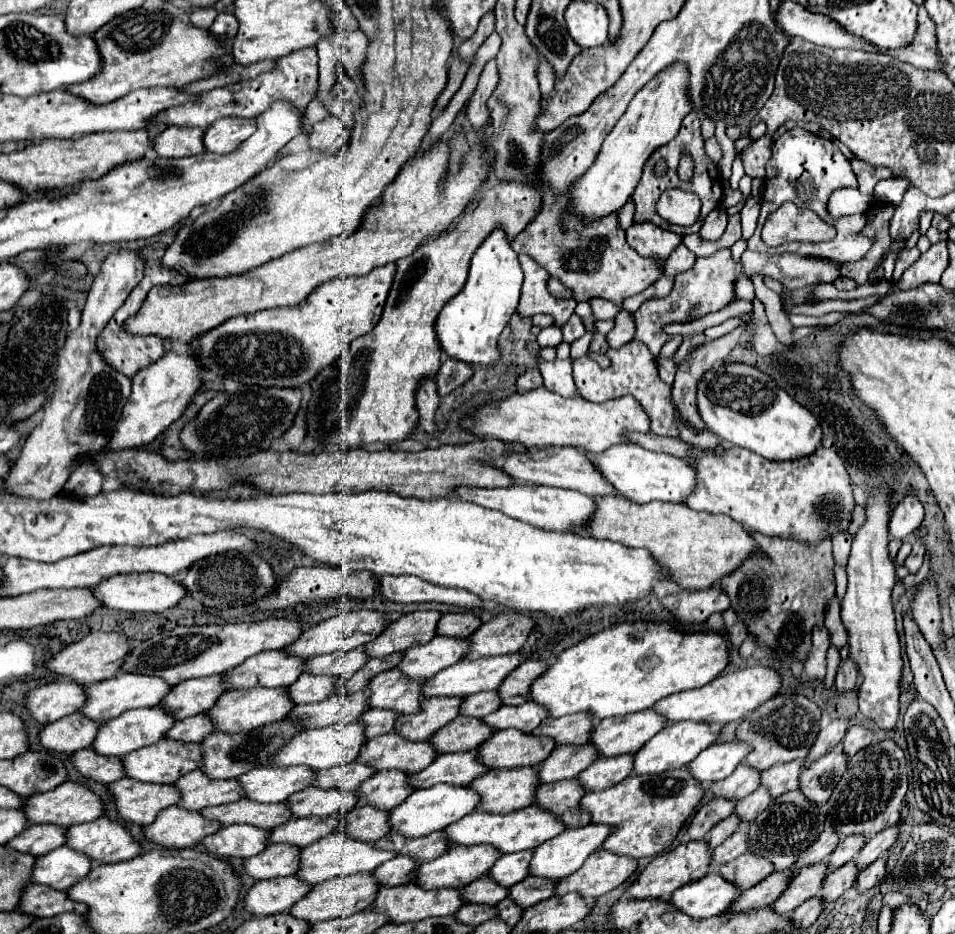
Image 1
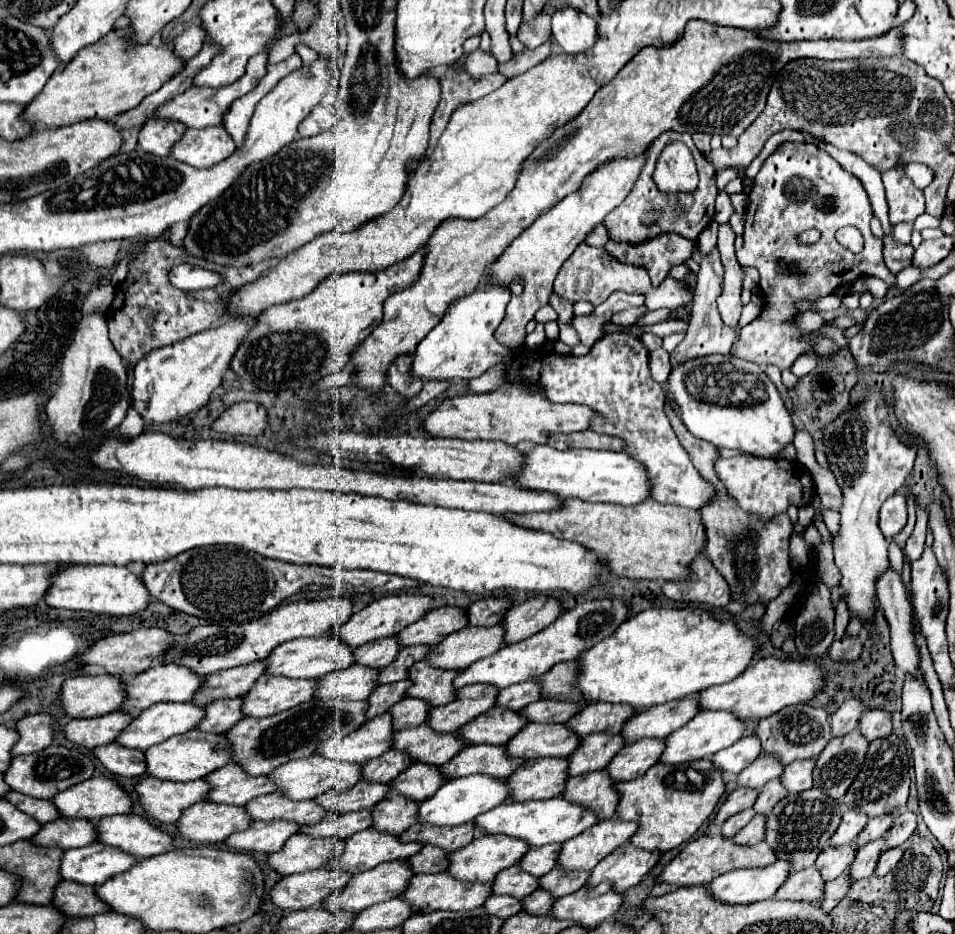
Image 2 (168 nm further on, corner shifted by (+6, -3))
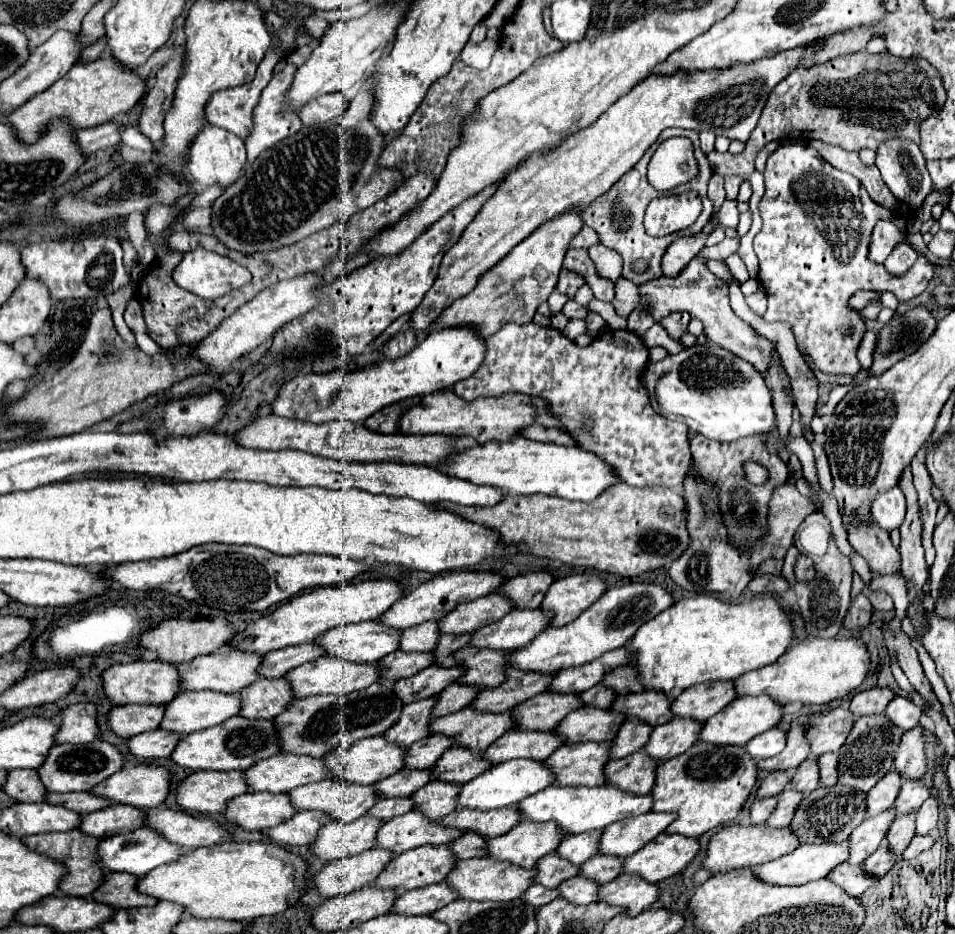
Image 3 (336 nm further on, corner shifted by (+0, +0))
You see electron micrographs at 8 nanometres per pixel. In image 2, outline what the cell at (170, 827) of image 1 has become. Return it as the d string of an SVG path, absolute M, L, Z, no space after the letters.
M202 801L198 805L192 805L190 809L186 809L178 821L178 829L180 835L196 841L196 843L220 843L224 839L228 839L232 833L236 831L246 831L252 823L252 817L246 813L246 807L238 807L238 805L222 805L222 803L210 803L210 801Z

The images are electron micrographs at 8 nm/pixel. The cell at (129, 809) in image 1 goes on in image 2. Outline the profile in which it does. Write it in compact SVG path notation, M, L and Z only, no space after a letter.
M146 777L136 785L136 793L154 823L176 823L184 809L206 799L210 783L206 779L182 783Z

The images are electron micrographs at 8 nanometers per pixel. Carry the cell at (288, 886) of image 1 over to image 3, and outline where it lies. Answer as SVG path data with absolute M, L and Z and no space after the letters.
M380 848L366 850L352 858L332 860L314 876L312 884L322 898L350 894L372 884L390 860L392 854Z

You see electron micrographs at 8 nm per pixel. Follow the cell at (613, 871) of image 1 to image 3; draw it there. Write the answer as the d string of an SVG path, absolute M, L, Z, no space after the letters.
M660 834L656 840L650 840L644 848L640 848L640 852L624 858L624 872L636 872L654 884L680 874L698 854L698 848L698 838Z

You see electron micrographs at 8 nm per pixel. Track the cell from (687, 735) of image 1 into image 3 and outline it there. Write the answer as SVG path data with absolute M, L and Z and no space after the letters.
M768 696L736 698L736 700L732 700L732 704L728 704L728 708L724 708L716 716L708 718L708 722L702 722L698 740L710 742L710 744L720 744L720 746L744 746L754 736L776 726L780 716L782 716L782 712L780 712L778 704L774 704L774 700L770 700Z

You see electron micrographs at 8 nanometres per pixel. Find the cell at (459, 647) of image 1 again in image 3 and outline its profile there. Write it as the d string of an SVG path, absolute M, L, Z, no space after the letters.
M540 608L536 610L512 610L502 620L478 628L472 634L468 646L490 648L490 650L516 650L522 646L502 646L502 644L528 644L544 628L548 628L552 614Z

